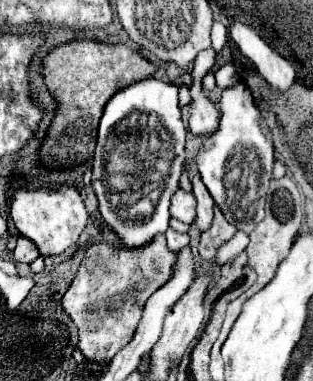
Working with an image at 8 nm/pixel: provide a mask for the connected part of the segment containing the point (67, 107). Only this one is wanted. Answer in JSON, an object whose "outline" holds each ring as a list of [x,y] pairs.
{"outline":[[[72,40],[54,48],[46,56],[46,86],[58,98],[58,112],[40,150],[42,162],[54,168],[70,168],[78,162],[82,164],[92,160],[98,136],[98,120],[106,102],[124,86],[150,78],[158,68],[158,64],[150,62],[128,44]]]}

